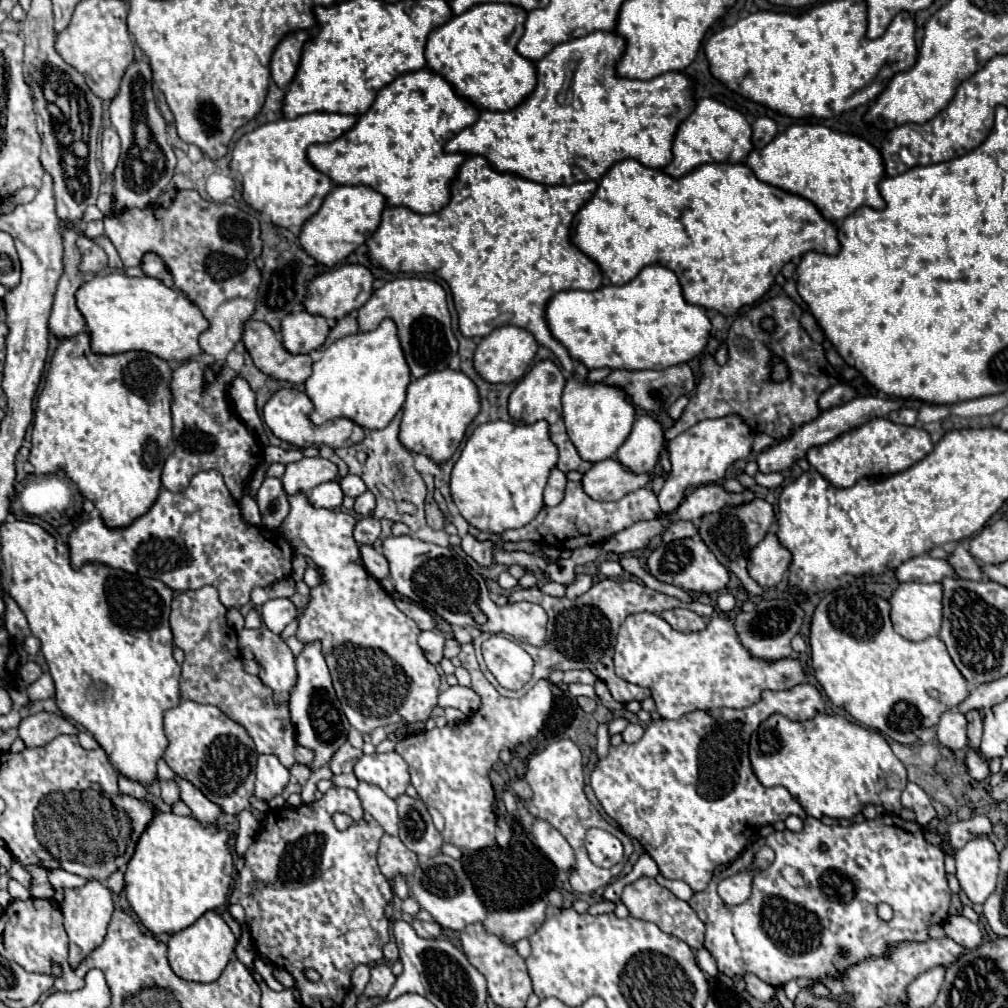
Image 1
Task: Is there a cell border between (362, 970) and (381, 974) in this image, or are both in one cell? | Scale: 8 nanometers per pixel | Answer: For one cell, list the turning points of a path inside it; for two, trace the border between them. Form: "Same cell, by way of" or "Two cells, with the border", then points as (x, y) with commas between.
Two cells, with the border (362, 996), (363, 991), (365, 990), (365, 987), (367, 986), (367, 983), (370, 979), (370, 965)

